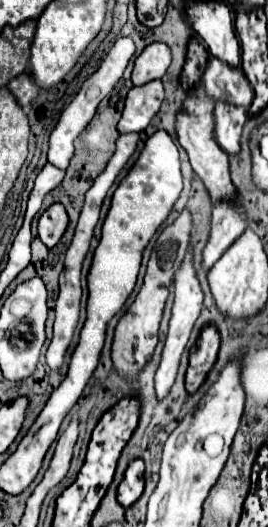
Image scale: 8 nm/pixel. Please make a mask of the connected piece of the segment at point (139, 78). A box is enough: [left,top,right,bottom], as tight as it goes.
[131,43,171,85]

